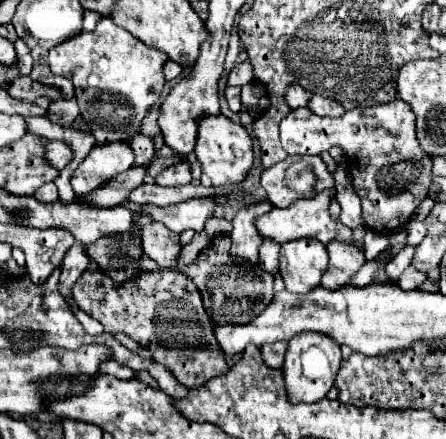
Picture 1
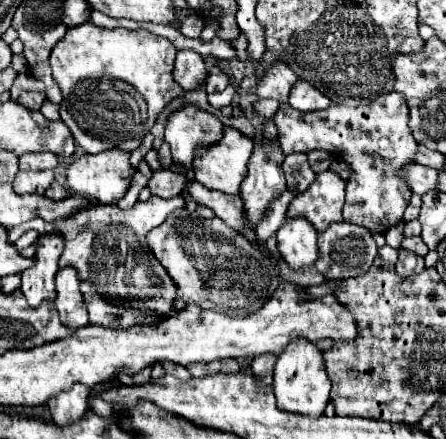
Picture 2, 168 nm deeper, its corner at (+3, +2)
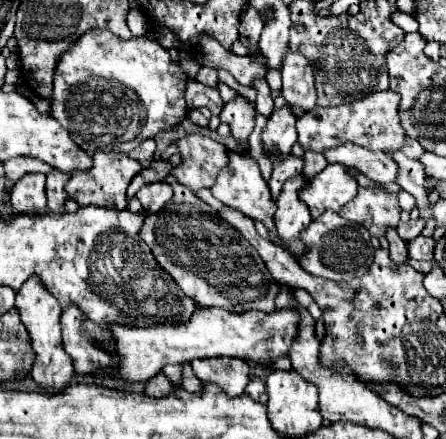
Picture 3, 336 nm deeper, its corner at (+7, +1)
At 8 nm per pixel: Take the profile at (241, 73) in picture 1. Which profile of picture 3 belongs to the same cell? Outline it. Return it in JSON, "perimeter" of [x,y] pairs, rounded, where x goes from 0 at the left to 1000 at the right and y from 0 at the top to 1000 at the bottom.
{"perimeter":[[[453,155],[453,159],[444,164],[439,182],[448,182],[448,187],[462,191],[462,196],[484,200],[484,196],[489,196],[489,159],[484,159],[484,155]]]}

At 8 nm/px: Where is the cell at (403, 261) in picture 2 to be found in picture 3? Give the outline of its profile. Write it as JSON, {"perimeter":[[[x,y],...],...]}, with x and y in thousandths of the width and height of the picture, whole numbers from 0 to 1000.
{"perimeter":[[[888,524],[870,528],[870,551],[874,551],[874,588],[892,601],[915,597],[915,560],[906,547],[897,547],[897,538],[888,538]]]}

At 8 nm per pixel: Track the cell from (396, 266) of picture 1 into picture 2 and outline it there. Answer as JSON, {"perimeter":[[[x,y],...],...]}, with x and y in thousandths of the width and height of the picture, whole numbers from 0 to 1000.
{"perimeter":[[[915,540],[915,544],[906,544],[906,549],[901,549],[901,567],[928,572],[928,576],[942,581],[942,585],[951,585],[951,581],[960,576],[960,563],[951,563],[946,540]]]}

